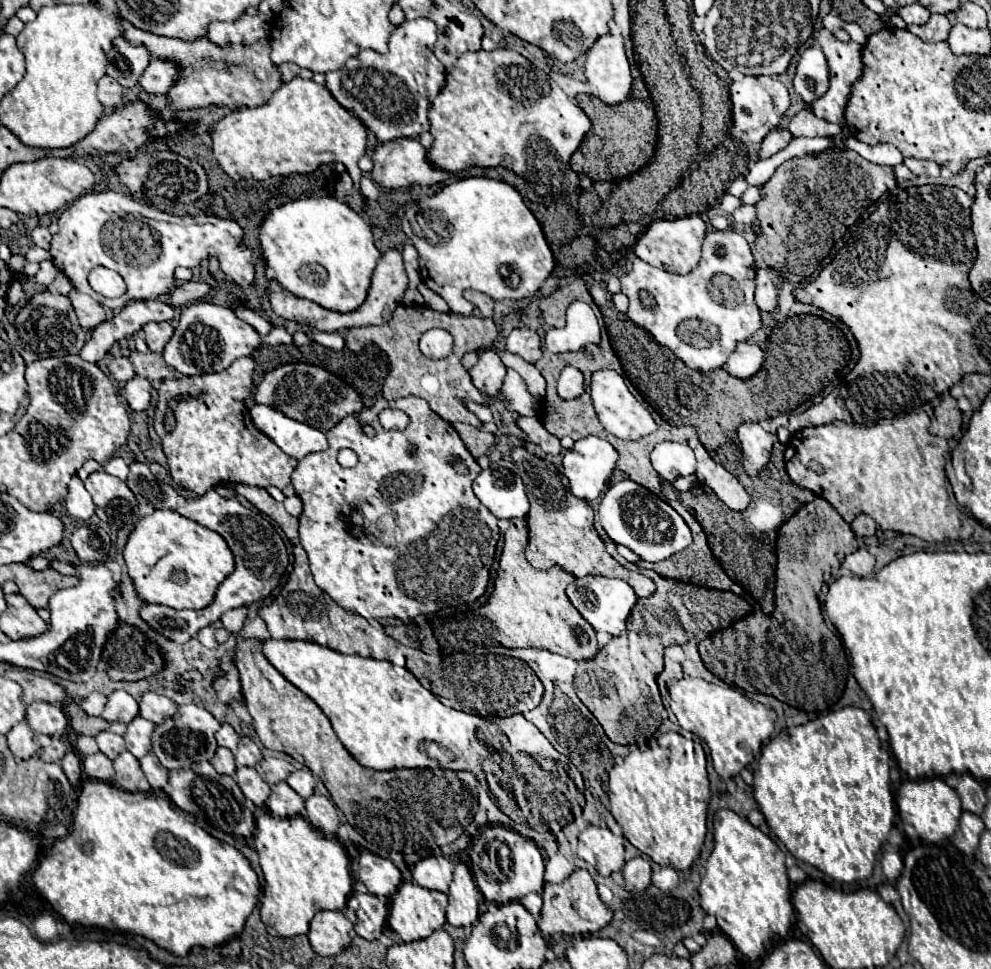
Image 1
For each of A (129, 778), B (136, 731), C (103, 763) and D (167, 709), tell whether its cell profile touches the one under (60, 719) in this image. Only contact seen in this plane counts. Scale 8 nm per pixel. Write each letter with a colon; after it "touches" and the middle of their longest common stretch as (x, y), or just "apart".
A: apart
B: apart
C: apart
D: apart

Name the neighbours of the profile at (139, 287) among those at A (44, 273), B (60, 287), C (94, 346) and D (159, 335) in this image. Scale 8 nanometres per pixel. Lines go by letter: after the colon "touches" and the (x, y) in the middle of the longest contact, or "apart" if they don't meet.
A: touches (55, 265)
B: touches (67, 277)
C: touches (136, 300)
D: apart

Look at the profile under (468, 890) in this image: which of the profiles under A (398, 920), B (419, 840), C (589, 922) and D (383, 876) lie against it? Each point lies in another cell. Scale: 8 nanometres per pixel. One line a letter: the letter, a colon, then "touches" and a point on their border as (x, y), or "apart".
A: touches (446, 907)
B: apart
C: apart
D: apart

